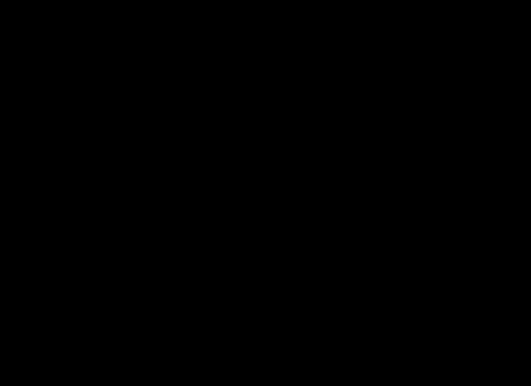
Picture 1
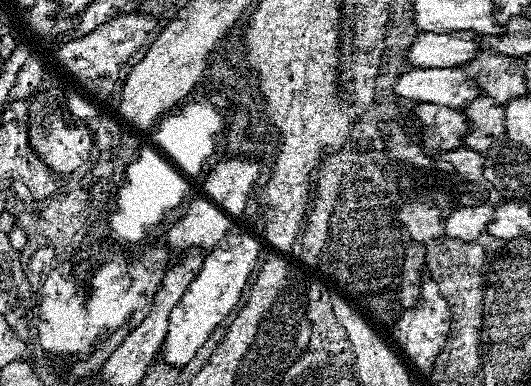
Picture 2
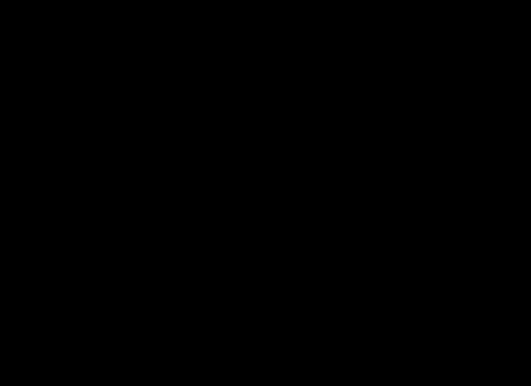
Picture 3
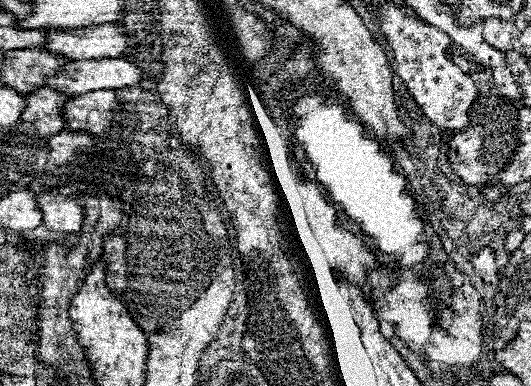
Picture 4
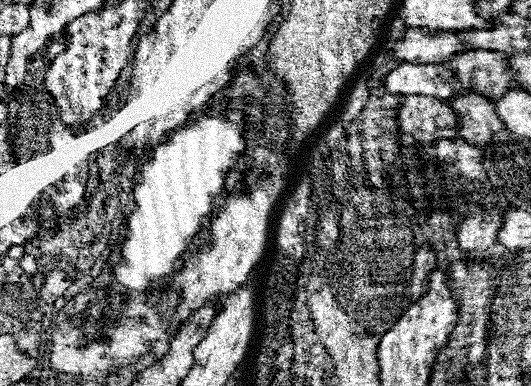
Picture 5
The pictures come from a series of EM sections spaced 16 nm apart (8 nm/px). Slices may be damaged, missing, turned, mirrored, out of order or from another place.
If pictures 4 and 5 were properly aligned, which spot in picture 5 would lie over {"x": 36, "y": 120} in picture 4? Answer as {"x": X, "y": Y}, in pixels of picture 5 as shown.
{"x": 490, "y": 130}

